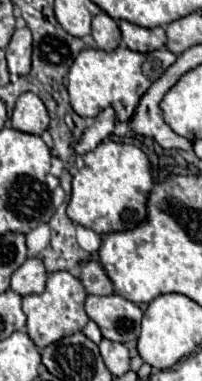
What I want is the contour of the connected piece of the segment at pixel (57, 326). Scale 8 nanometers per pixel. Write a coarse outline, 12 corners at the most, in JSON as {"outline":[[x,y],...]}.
{"outline":[[52,272],[22,298],[28,336],[44,348],[80,332],[86,290]]}

